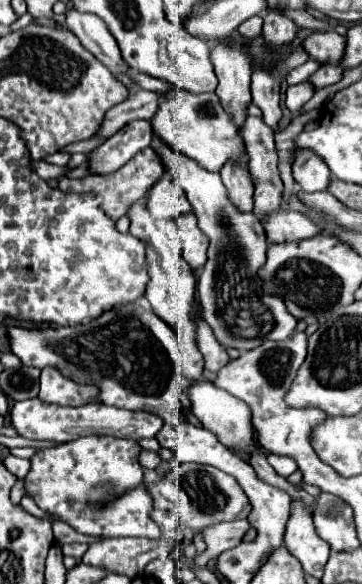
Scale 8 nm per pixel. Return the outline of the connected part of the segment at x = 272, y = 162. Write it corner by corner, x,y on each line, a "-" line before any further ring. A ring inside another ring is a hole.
248,117
244,123
244,131
242,131
244,143
246,143
246,155
250,159
250,175
254,179
254,215
262,221
262,215
266,215
266,211
276,211
282,203
282,189
284,183
280,179
280,171
278,171
278,155
276,155
276,147
274,147
274,131
270,127
266,127
266,123
260,117

